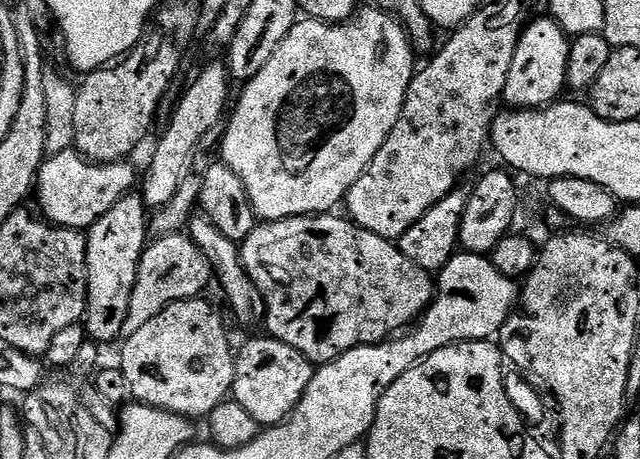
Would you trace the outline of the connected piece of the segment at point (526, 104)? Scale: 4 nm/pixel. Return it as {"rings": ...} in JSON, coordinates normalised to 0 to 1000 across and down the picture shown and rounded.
{"rings":[[[861,39],[850,41],[828,41],[808,83],[805,126],[798,126],[798,153],[792,153],[792,187],[786,211],[797,237],[850,235],[866,224],[877,198],[884,198],[892,81],[877,63],[873,48]]]}

